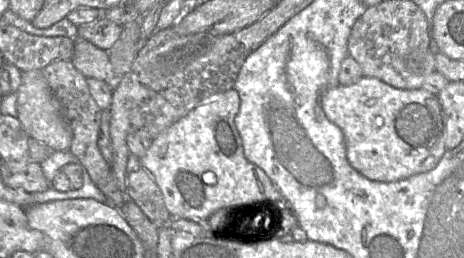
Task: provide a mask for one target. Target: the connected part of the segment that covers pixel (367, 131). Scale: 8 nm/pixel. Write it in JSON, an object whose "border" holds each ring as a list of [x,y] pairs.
{"border":[[[363,76],[355,84],[326,90],[320,103],[326,117],[344,134],[350,165],[370,180],[394,182],[427,172],[447,150],[439,99],[424,89],[397,89]]]}

